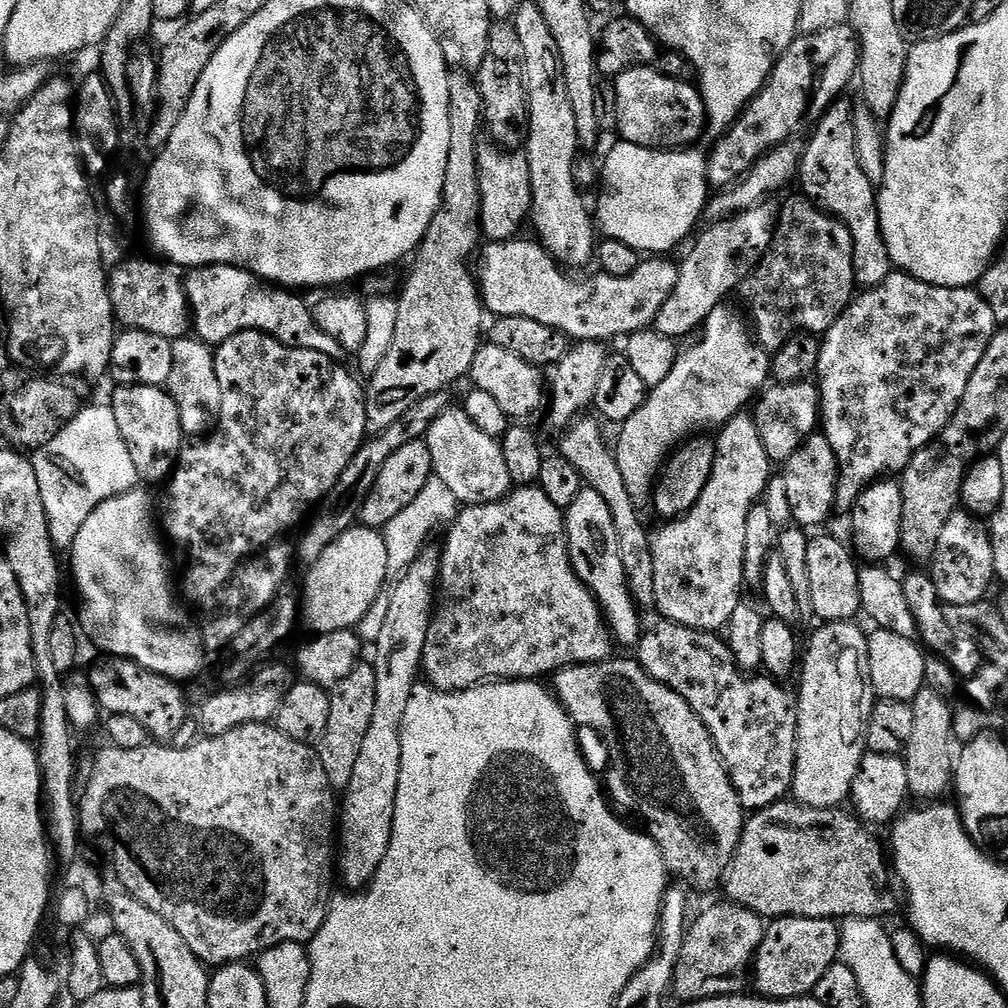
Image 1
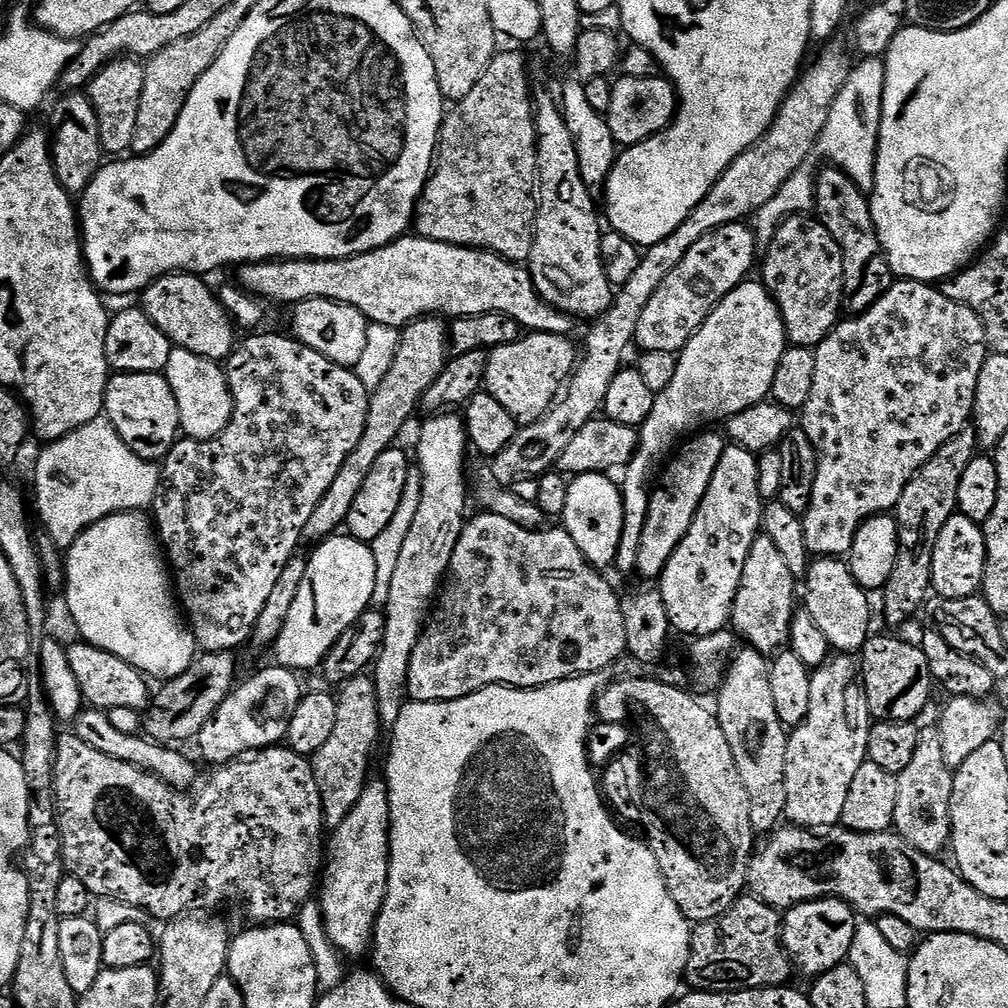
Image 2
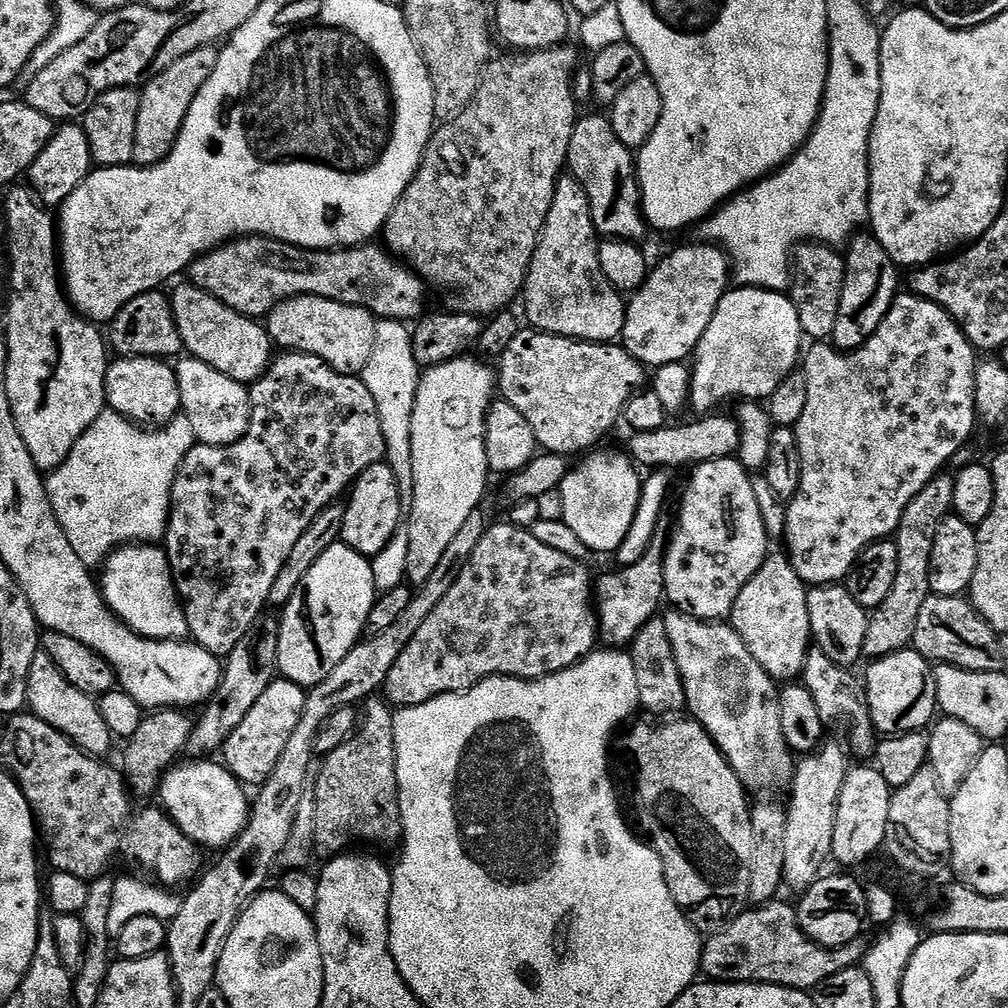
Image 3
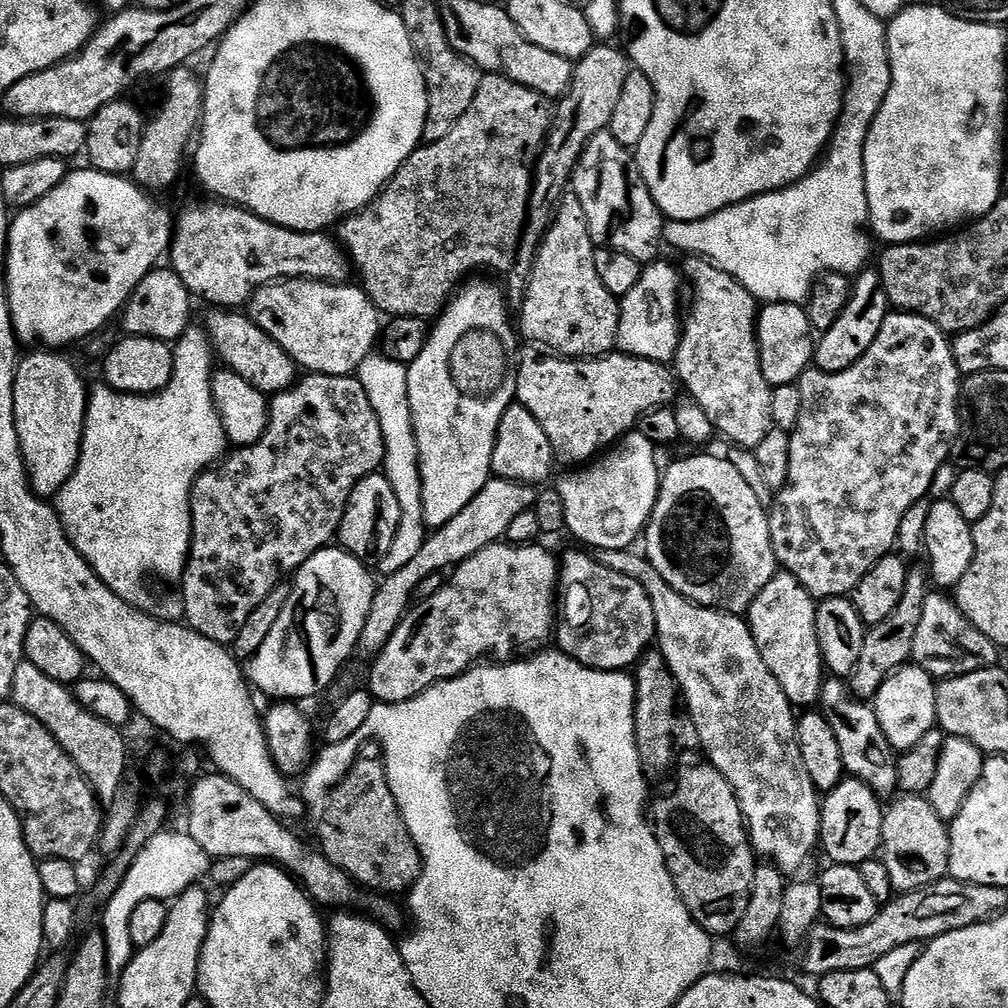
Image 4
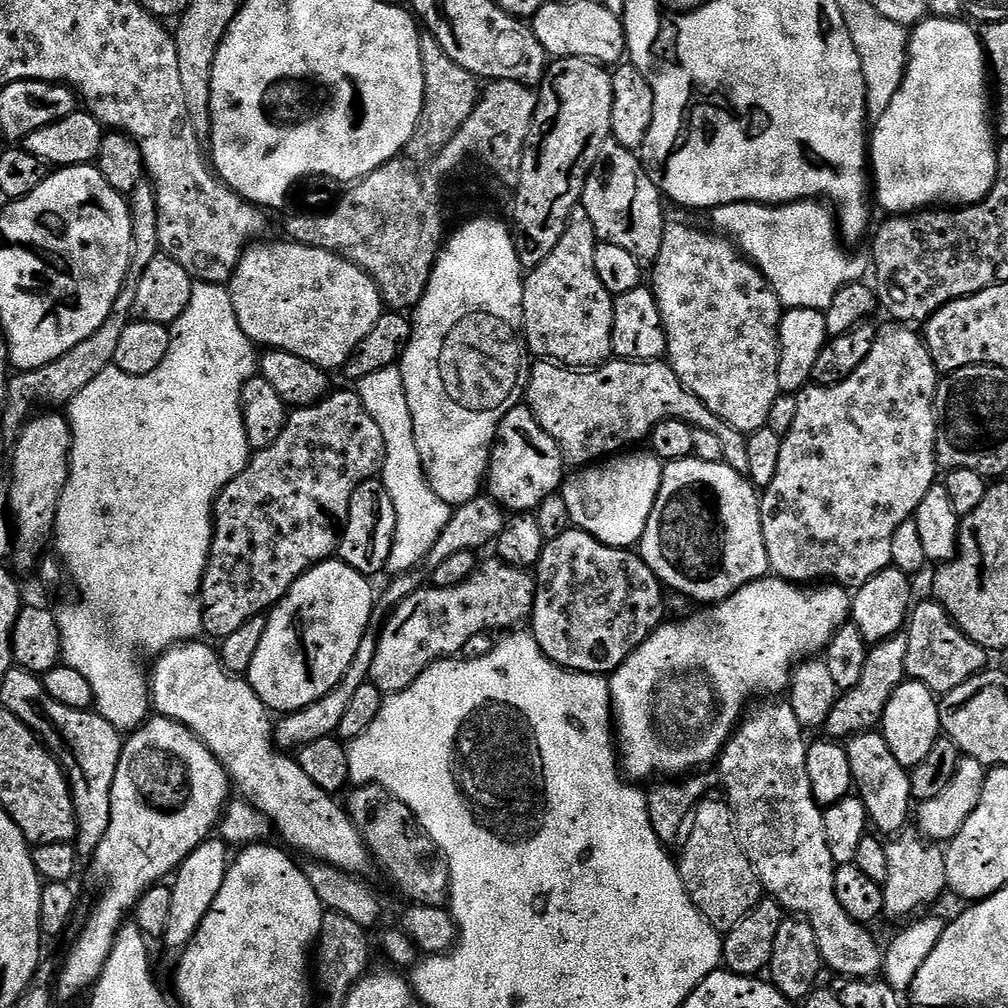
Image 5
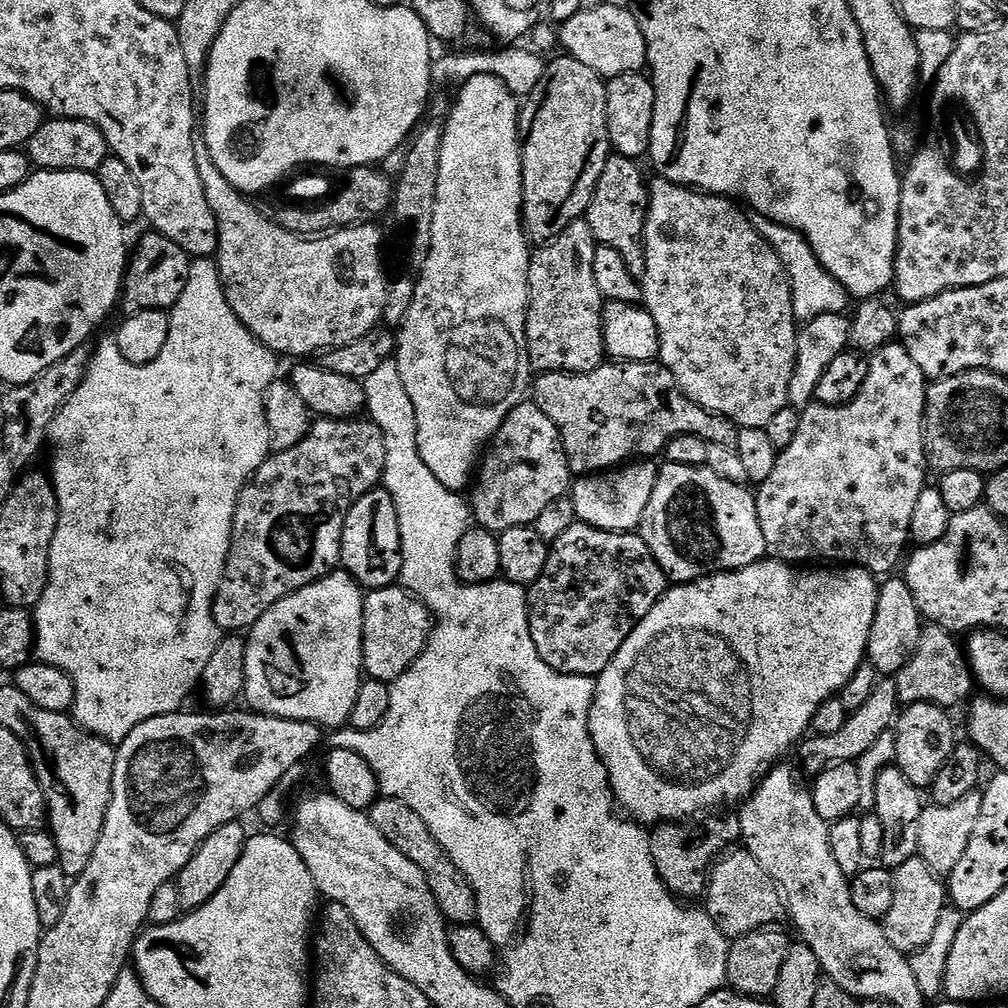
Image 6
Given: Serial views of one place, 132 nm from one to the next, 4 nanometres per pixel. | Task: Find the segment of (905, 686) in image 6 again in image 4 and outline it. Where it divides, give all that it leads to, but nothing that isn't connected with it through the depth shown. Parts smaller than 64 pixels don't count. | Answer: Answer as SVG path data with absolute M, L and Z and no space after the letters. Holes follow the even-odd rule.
M940 590L929 591L926 603L922 605L922 622L914 633L911 663L926 670L937 681L950 680L953 676L974 674L983 668L995 668L1001 663L1001 649L996 647L978 626L974 626L958 610L955 599Z

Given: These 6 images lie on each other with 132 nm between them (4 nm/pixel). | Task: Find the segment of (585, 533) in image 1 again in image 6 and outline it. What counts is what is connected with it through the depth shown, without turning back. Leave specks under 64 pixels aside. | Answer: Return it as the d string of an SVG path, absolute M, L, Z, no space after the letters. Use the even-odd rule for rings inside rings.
M632 462L615 470L579 477L570 488L577 521L607 532L631 532L639 529L646 502L650 502L650 494L654 494L658 468L652 464L655 463Z

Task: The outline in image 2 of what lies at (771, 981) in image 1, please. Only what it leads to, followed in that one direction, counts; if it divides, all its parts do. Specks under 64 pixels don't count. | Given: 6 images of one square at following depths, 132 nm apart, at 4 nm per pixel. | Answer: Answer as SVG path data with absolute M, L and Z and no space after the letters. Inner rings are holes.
M811 900L805 904L796 904L787 909L782 916L782 939L784 949L792 957L792 963L808 975L808 978L821 976L824 972L834 970L838 965L845 963L852 955L852 946L856 943L858 929L856 929L858 914L844 900Z

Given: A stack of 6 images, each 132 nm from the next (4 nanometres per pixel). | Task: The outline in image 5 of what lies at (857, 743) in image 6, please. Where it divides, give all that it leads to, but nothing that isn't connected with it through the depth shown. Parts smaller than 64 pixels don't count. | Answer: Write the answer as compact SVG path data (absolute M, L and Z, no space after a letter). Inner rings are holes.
M907 631L897 636L886 638L882 642L871 645L866 654L866 667L862 669L862 678L834 702L834 710L830 710L830 718L826 718L823 731L837 742L847 742L863 732L871 732L883 721L886 706L899 684L904 683L906 670Z

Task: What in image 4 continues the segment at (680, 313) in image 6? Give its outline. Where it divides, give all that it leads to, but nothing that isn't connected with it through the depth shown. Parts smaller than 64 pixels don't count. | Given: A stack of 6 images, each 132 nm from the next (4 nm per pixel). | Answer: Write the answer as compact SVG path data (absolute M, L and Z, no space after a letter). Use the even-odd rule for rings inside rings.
M689 255L685 264L682 264L682 272L685 277L692 279L692 309L687 309L682 320L682 335L680 345L676 351L674 371L689 397L706 410L706 418L710 418L713 429L720 432L737 448L755 450L758 442L770 434L774 426L770 418L770 398L772 397L772 385L766 382L762 374L762 362L760 361L760 343L756 337L756 321L758 319L758 302L730 274L717 268L702 256Z

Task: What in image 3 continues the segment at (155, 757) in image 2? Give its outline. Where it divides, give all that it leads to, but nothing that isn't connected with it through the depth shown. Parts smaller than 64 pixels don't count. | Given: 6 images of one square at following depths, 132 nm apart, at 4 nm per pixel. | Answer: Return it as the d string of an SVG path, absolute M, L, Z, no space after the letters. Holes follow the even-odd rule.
M200 758L185 762L177 763L163 773L158 793L159 803L180 827L182 834L199 844L201 849L223 850L233 844L248 825L250 800L244 797L245 785L219 761Z

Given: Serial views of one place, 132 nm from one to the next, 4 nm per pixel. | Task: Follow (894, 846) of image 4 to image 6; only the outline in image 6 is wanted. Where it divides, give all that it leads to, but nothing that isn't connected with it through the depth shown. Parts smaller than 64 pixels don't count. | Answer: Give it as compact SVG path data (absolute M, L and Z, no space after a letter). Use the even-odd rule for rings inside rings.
M917 858L910 862L902 862L902 866L898 866L892 872L892 877L894 902L884 916L882 927L886 939L890 941L890 946L894 946L894 950L911 954L922 950L922 946L930 942L930 937L938 926L938 918L942 918L950 897L946 891L945 881L925 860Z

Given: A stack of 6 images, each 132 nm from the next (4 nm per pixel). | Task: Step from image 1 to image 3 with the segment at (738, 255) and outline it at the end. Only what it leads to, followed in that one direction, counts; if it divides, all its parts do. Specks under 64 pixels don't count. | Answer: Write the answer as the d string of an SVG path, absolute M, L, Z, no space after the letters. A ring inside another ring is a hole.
M711 242L699 243L674 249L649 271L646 282L627 301L622 346L649 369L685 363L695 353L702 334L706 334L718 302L729 291L728 253Z

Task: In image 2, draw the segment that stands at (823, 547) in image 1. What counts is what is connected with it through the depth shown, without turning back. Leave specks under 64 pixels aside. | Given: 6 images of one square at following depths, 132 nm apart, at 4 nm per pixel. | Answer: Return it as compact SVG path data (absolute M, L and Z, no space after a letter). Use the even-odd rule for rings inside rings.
M825 556L809 563L808 575L802 580L802 604L826 636L826 642L832 650L840 654L856 654L863 649L873 631L872 608L868 600L869 593L858 586L854 574L843 559Z

